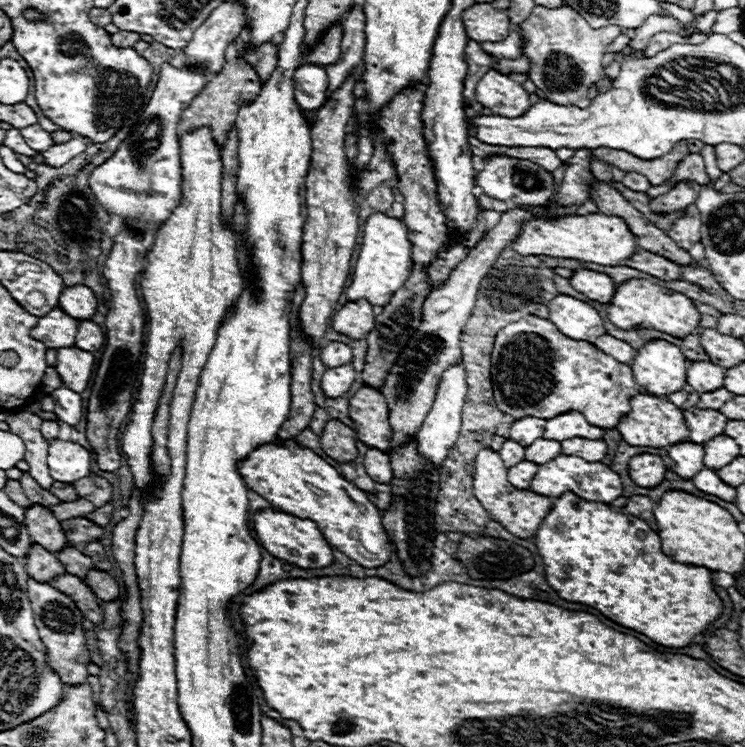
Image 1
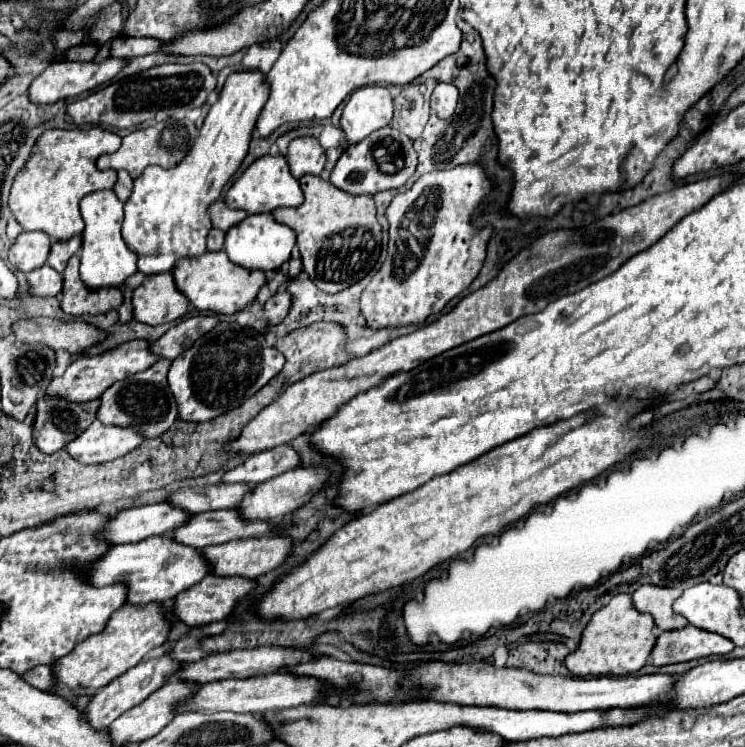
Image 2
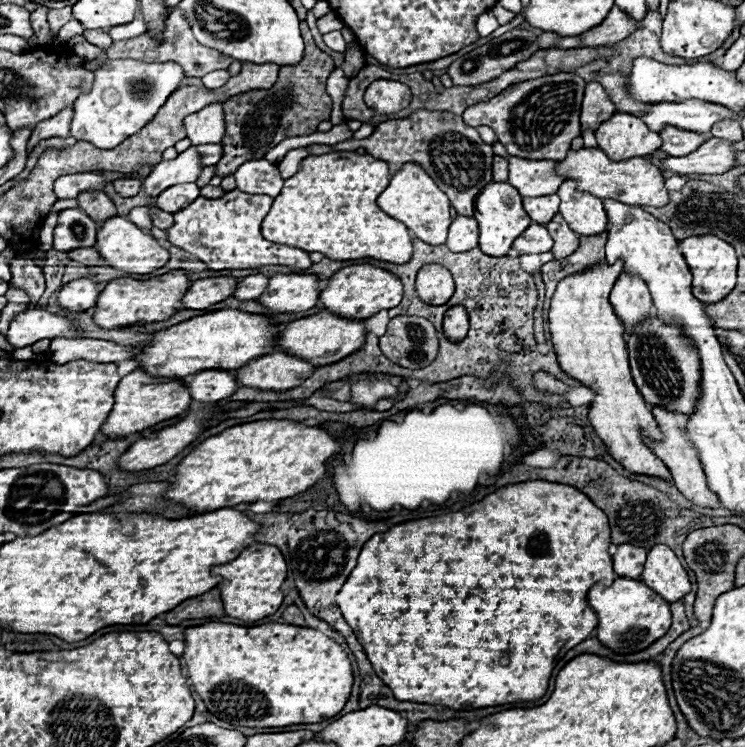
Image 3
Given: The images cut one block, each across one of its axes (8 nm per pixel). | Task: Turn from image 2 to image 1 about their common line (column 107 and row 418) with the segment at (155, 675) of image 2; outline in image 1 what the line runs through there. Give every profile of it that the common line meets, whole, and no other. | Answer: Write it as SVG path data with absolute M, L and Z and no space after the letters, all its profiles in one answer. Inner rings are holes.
M690 408L684 412L686 412L686 424L690 424L692 442L696 442L696 444L704 444L706 440L720 436L728 422L728 418L724 414L720 414L718 410Z

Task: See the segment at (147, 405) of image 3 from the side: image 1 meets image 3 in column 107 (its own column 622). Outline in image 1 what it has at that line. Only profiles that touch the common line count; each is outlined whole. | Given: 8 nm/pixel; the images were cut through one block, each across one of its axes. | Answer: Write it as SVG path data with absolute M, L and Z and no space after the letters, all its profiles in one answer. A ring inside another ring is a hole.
M638 394L630 400L632 412L616 426L616 430L622 434L624 442L630 446L650 446L650 448L666 448L678 442L690 442L690 430L686 426L684 414L678 406L670 402L662 402L648 394Z

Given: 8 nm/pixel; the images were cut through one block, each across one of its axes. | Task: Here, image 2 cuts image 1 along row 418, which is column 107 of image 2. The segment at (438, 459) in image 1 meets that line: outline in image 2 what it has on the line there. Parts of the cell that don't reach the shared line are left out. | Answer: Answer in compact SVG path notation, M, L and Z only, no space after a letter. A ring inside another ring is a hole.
M100 420L92 422L90 428L66 446L68 454L82 464L102 464L114 458L122 458L144 442L140 430L104 426Z

